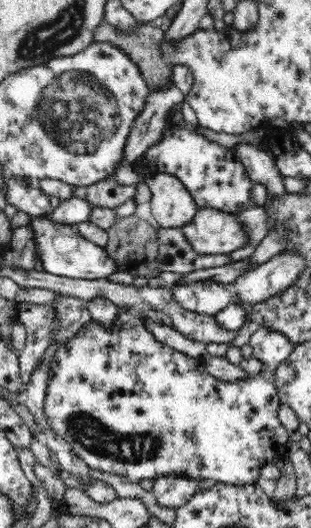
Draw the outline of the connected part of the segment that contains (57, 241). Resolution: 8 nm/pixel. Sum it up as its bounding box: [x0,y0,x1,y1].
[28,217,117,280]

